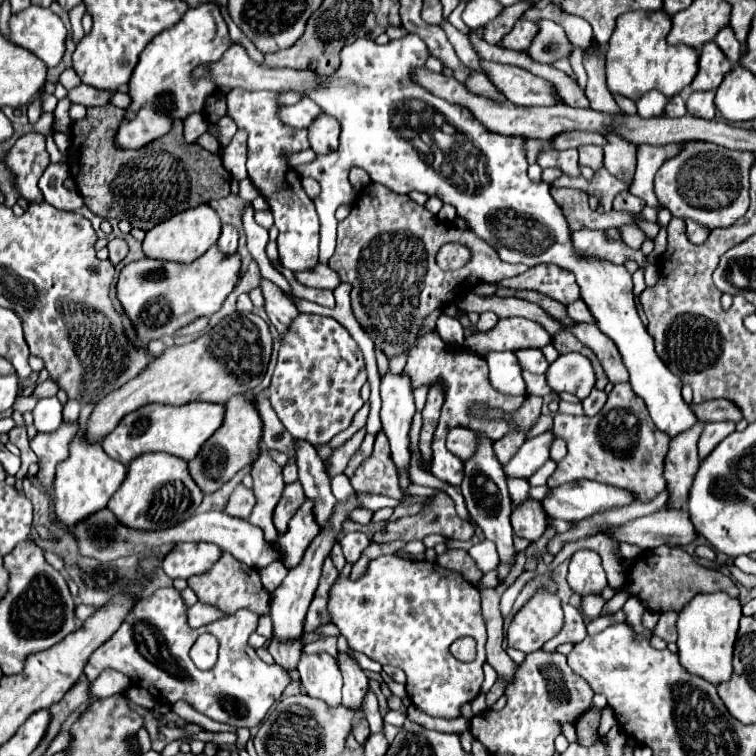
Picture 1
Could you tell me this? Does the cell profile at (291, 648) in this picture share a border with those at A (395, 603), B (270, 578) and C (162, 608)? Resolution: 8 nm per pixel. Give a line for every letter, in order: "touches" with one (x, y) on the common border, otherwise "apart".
A: apart
B: apart
C: touches (282, 667)

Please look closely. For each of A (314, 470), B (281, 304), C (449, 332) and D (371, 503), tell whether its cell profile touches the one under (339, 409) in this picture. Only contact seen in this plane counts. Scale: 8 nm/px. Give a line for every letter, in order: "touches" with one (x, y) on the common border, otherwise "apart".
A: touches (306, 441)
B: touches (290, 323)
C: apart
D: apart

